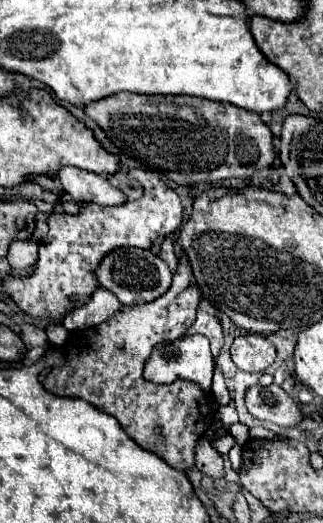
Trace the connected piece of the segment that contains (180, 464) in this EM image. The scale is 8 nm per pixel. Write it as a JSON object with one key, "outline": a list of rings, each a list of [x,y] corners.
{"outline":[[[180,254],[172,286],[166,294],[148,304],[122,308],[98,328],[72,332],[64,346],[66,366],[52,368],[44,380],[44,388],[56,396],[82,398],[114,416],[140,448],[154,452],[168,466],[176,470],[194,466],[194,446],[214,422],[212,404],[196,384],[186,380],[154,384],[144,380],[142,370],[156,344],[182,338],[194,324],[198,302],[200,288],[196,286],[188,256]]]}

